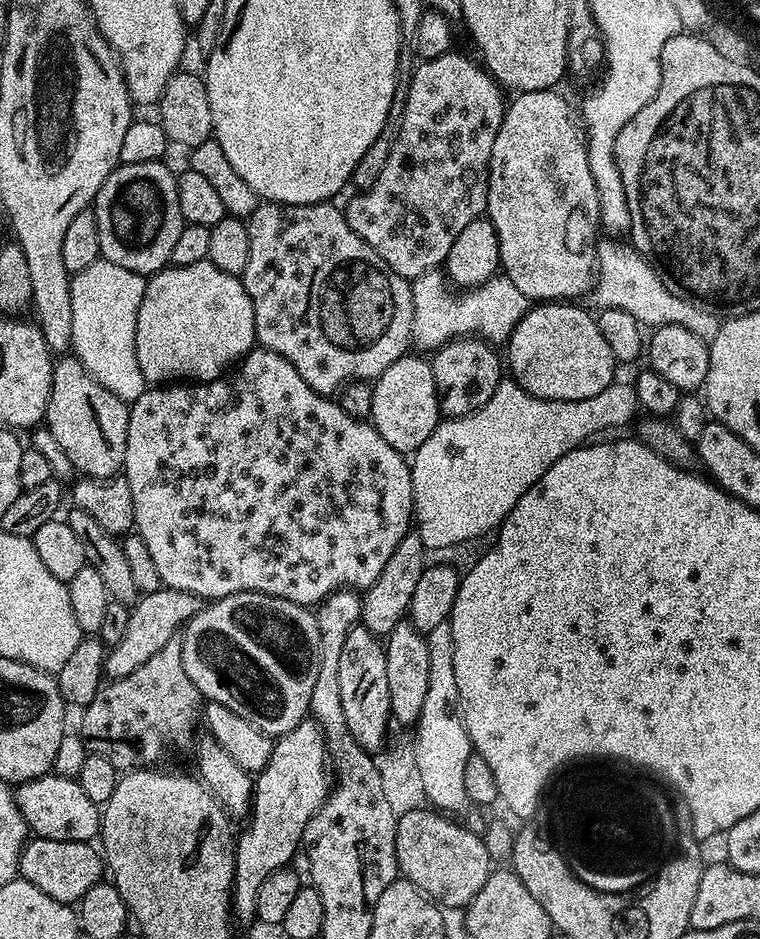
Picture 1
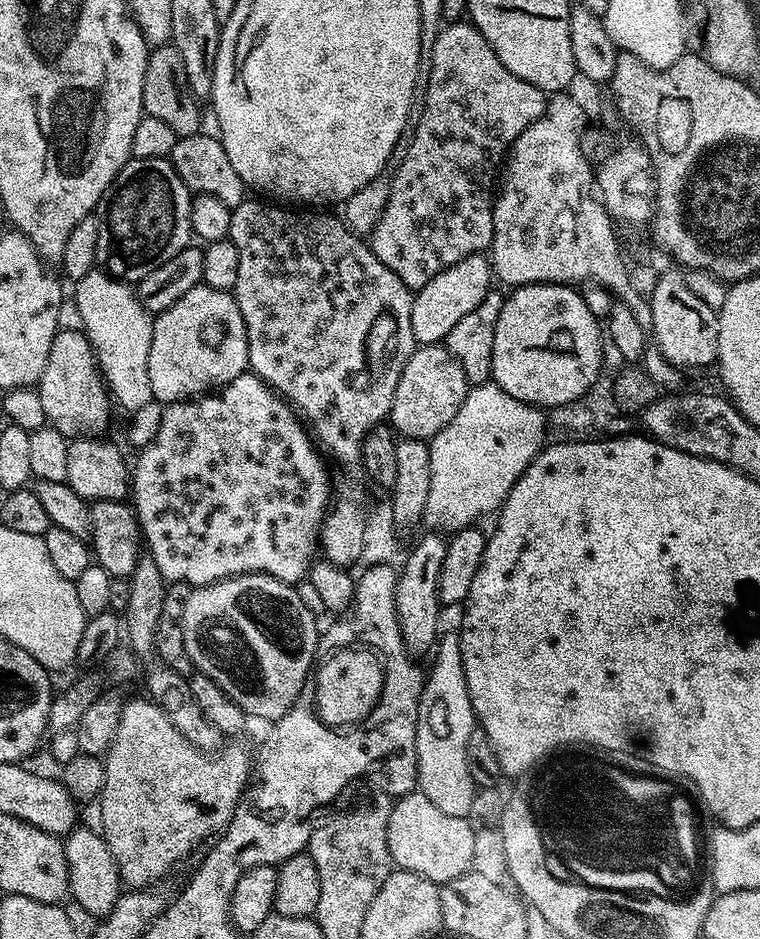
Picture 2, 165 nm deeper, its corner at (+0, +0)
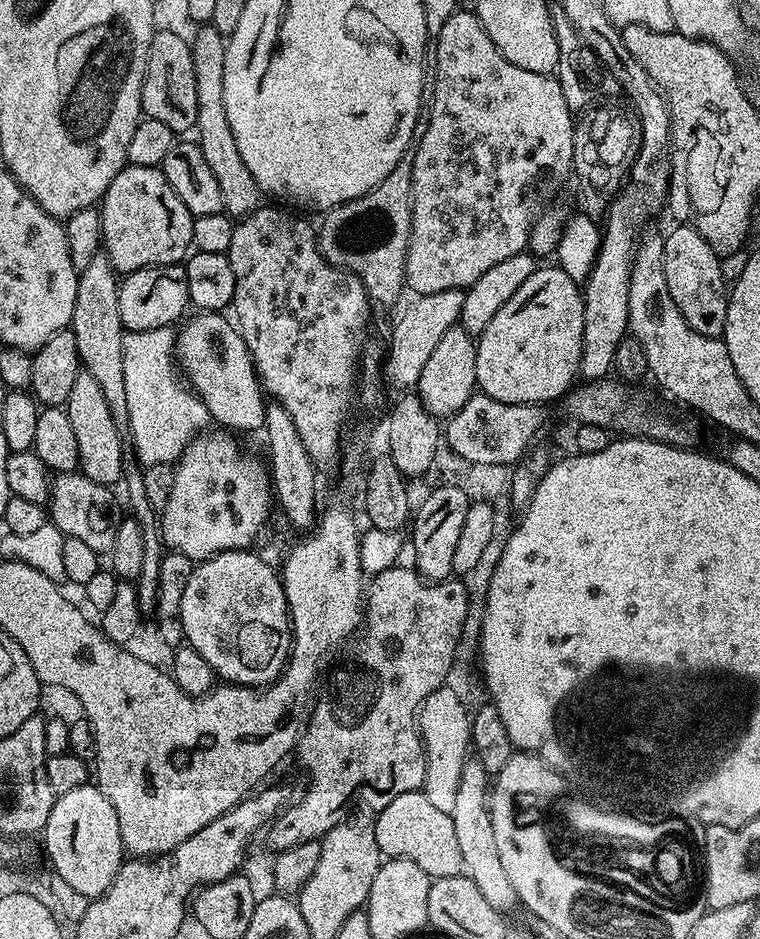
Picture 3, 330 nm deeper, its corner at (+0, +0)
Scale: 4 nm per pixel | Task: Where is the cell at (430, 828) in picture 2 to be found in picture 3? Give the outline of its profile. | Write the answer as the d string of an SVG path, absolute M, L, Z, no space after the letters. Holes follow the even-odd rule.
M423 790L398 794L394 802L375 813L374 819L376 841L385 857L414 862L430 878L459 876L464 872L452 817L433 806Z

